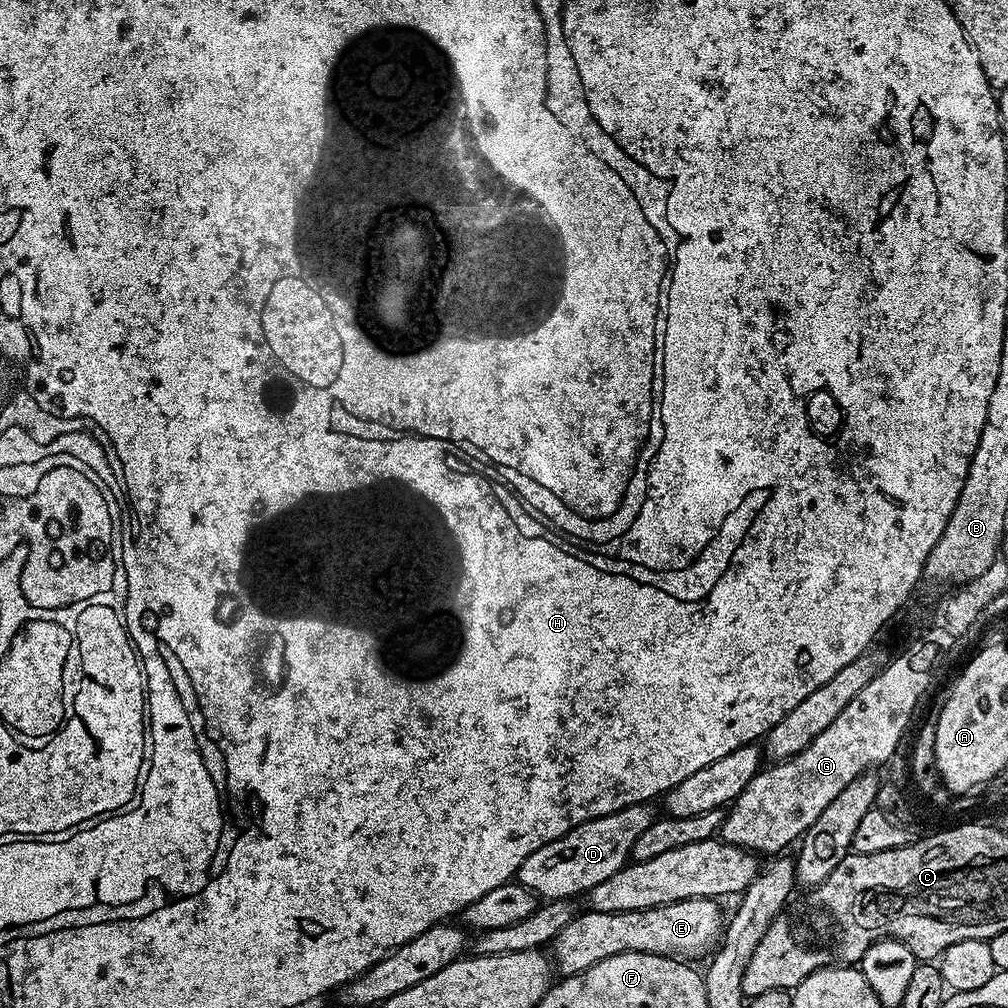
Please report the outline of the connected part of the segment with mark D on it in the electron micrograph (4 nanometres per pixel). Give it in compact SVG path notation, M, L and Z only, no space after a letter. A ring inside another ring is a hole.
M651 803L631 804L617 812L606 814L602 818L594 818L590 822L579 824L578 827L572 828L566 835L558 837L554 842L544 844L538 850L534 850L534 854L530 854L526 862L522 862L522 866L515 874L515 879L545 901L583 897L591 888L598 886L598 882L606 882L610 874L618 874L618 870L629 863L635 839L638 838L638 834L642 834L642 830L646 830L646 826L650 826L653 822L652 807Z

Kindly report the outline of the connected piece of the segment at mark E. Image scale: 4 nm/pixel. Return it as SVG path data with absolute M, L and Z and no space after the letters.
M683 900L637 912L584 910L552 939L550 959L561 977L573 976L614 954L653 952L673 958L707 957L719 945L726 927L716 900Z

